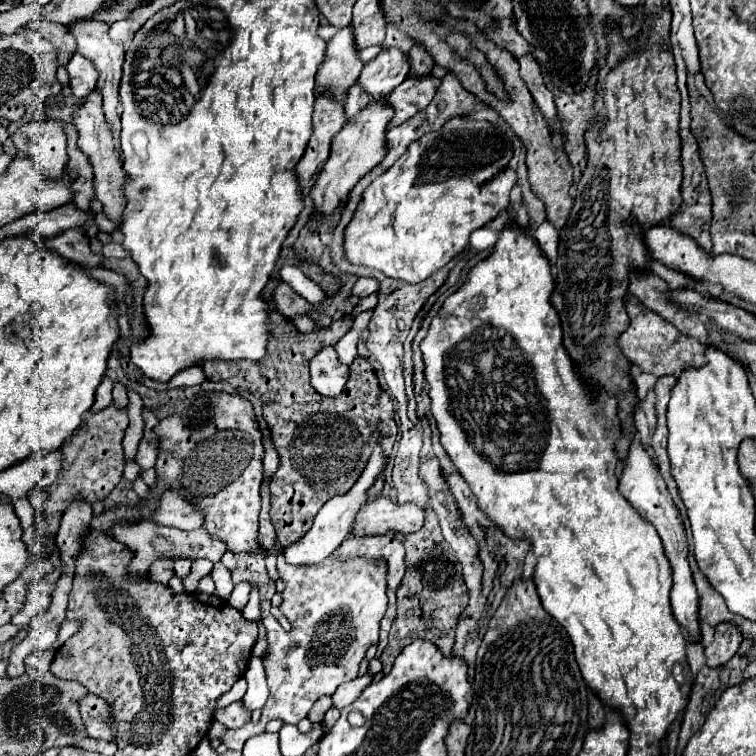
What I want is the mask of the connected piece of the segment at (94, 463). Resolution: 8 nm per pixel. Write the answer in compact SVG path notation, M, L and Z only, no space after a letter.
M113 404L97 414L87 414L85 422L77 430L77 434L71 438L69 444L65 444L63 450L63 470L57 478L57 482L49 488L49 500L45 502L45 518L47 518L47 530L45 532L57 532L59 518L67 508L67 502L75 496L85 498L87 502L95 502L105 498L115 484L119 482L125 466L123 456L123 432L129 424L127 412L115 408Z

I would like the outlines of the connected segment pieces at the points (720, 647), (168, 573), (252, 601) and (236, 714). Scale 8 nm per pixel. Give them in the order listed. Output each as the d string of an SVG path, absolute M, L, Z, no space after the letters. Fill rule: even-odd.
M721 622L715 628L715 638L709 646L705 646L707 666L717 668L725 664L729 658L735 656L737 648L741 644L741 630L731 622Z
M157 558L153 562L153 566L149 568L149 576L155 580L155 582L161 582L161 584L167 584L173 576L175 576L175 570L173 570L173 564L175 564L177 558Z
M253 586L253 590L251 590L249 602L247 602L247 606L243 608L243 614L245 614L245 618L249 618L249 620L259 620L259 618L261 618L261 610L259 610L259 588L257 588L257 586Z
M233 702L223 710L215 712L215 718L221 720L227 728L241 728L251 720L251 712L241 706L241 702Z

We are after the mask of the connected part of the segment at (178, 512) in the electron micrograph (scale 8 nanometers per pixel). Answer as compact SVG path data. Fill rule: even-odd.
M171 490L161 494L159 504L151 514L151 520L163 526L175 526L181 530L195 530L195 528L201 528L203 524L203 516L189 502L185 502Z

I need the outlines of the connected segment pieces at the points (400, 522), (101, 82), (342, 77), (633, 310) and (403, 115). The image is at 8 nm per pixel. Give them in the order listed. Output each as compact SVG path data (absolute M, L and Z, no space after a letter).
M375 498L367 502L361 512L357 512L357 520L353 522L351 534L355 536L377 536L385 532L409 534L417 532L423 526L425 510L415 504L395 504L389 498Z
M77 20L77 22L73 22L73 24L65 26L65 28L77 40L77 52L83 54L85 58L89 58L95 64L95 70L99 72L95 90L103 98L105 120L107 120L109 126L113 126L115 120L119 118L119 80L121 80L121 66L123 66L125 50L109 40L109 36L107 36L109 24L105 24L105 22L97 22L97 20Z
M349 28L339 30L331 42L327 42L325 62L317 72L319 96L327 96L337 102L345 102L345 96L361 74L361 60L353 46L353 34Z
M629 292L625 294L625 310L631 318L631 326L619 336L619 348L623 350L627 360L633 364L639 364L643 372L649 372L655 376L667 376L667 374L679 374L689 366L705 364L703 346L697 338L681 334L673 324L657 316L657 312L645 308L645 304L635 300L635 296L631 296Z
M423 76L423 80L417 80L417 78L403 80L385 98L385 104L393 110L393 118L391 118L389 126L399 126L405 120L409 120L413 114L423 110L431 102L439 84L441 84L441 80L433 78L433 76Z

